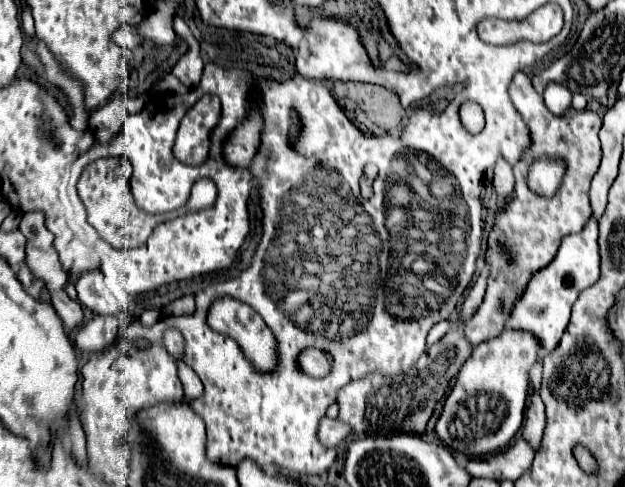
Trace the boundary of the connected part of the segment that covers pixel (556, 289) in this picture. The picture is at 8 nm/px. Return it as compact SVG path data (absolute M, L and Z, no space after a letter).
M592 215L584 229L576 235L564 237L554 261L534 273L526 287L526 295L516 303L512 317L508 319L506 327L516 329L516 331L528 331L532 333L544 351L552 351L560 335L564 333L568 321L570 321L570 309L580 295L582 289L590 287L596 283L600 277L600 255L598 255L598 221Z

